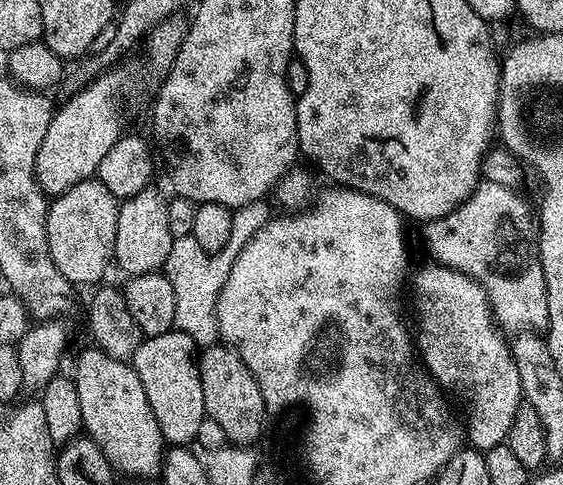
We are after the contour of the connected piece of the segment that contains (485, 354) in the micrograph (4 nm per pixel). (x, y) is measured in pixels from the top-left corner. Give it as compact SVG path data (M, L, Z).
M431 264L432 266L424 266L411 279L410 286L416 289L416 314L420 317L420 335L417 333L414 338L415 345L418 347L419 357L422 359L423 365L426 367L429 374L432 375L434 381L441 386L449 395L457 394L464 401L464 410L468 413L468 422L466 418L466 438L475 449L483 452L501 445L507 439L510 432L510 424L513 423L514 412L520 407L522 401L522 384L518 380L518 364L512 355L512 347L509 339L505 337L499 326L496 324L496 319L492 316L492 306L488 303L486 292L477 284L470 276L466 276L457 270L451 270L448 266L439 264Z

